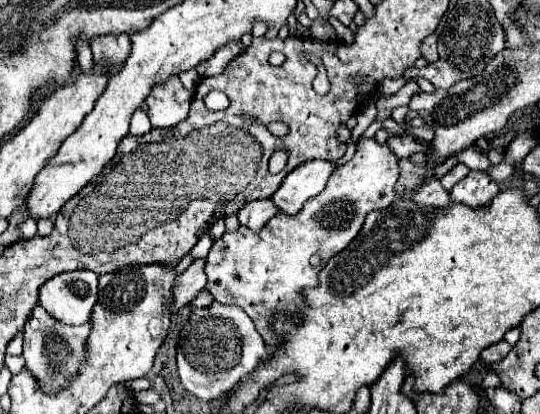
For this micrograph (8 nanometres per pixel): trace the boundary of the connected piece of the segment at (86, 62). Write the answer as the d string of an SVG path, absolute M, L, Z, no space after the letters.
M80 40L76 44L76 48L78 48L78 66L80 66L82 72L88 72L92 67L92 52L90 52L88 44L86 42L80 42Z

